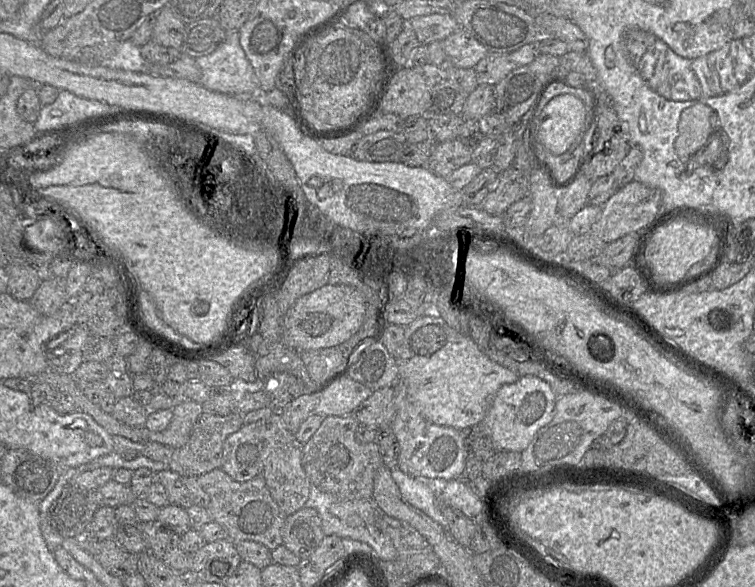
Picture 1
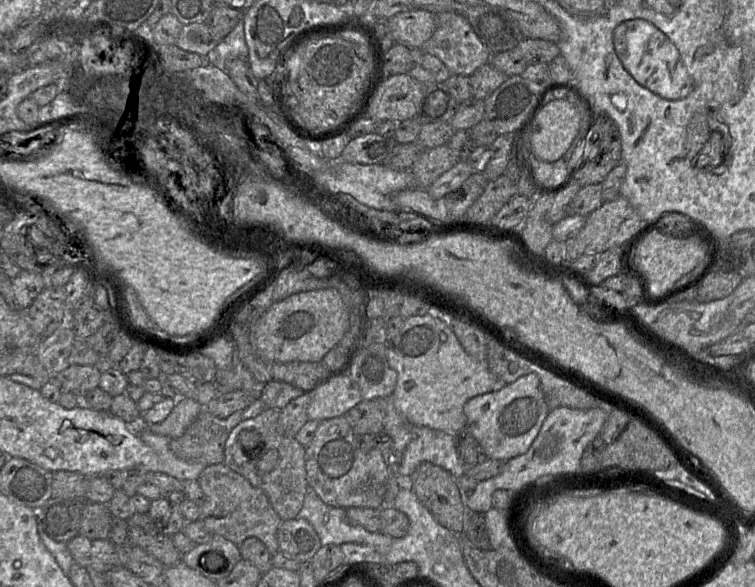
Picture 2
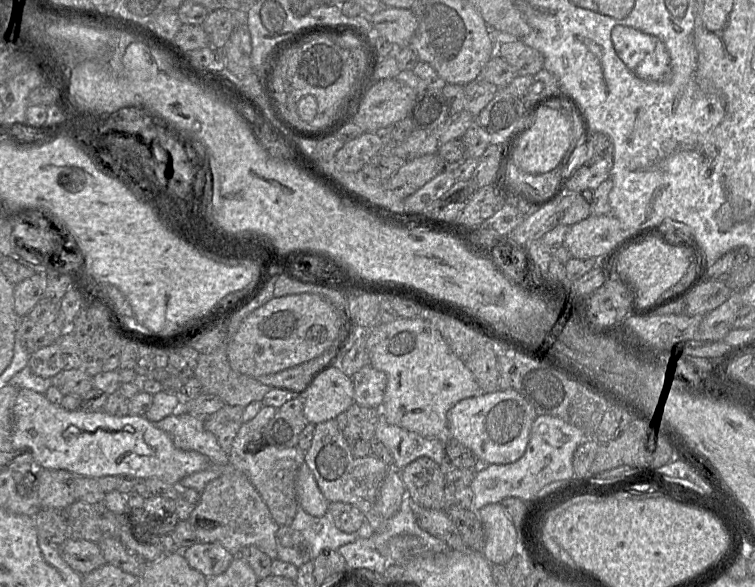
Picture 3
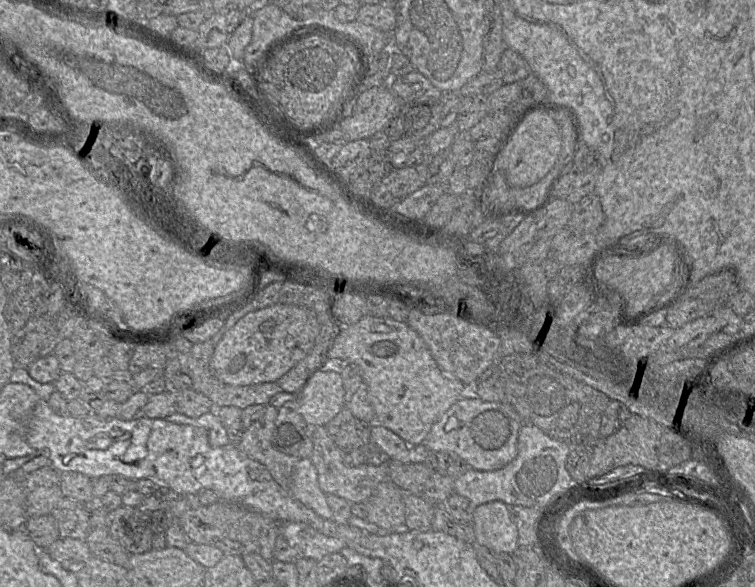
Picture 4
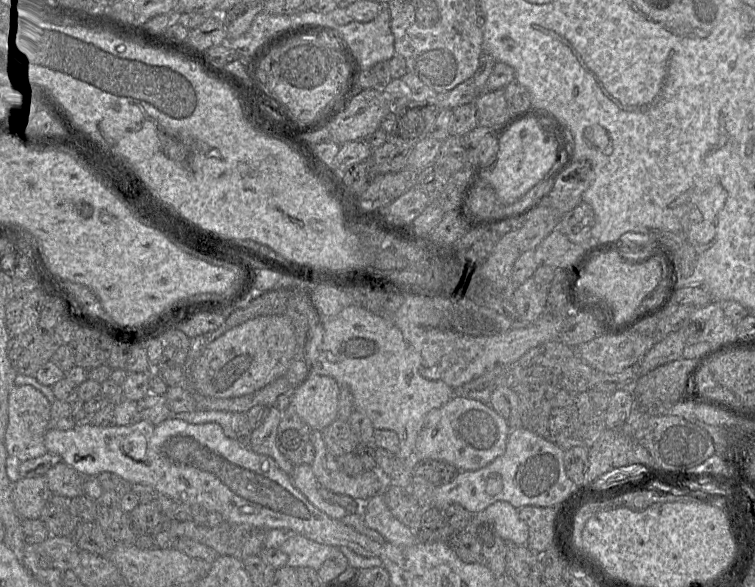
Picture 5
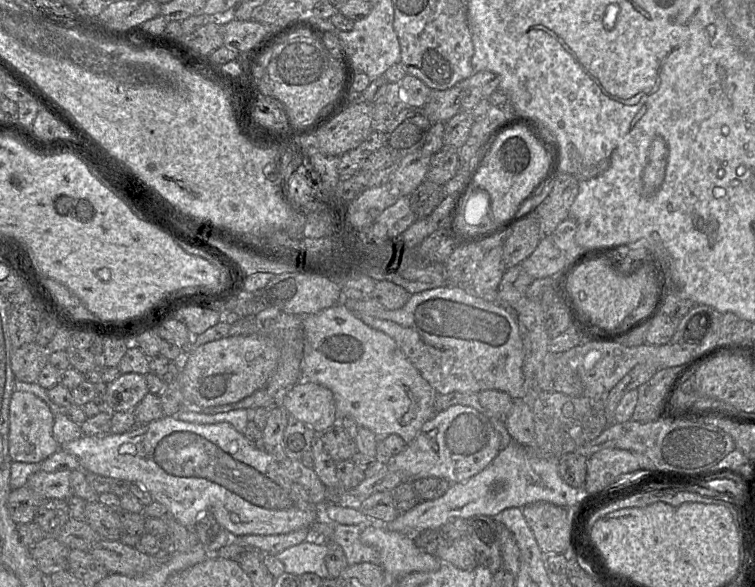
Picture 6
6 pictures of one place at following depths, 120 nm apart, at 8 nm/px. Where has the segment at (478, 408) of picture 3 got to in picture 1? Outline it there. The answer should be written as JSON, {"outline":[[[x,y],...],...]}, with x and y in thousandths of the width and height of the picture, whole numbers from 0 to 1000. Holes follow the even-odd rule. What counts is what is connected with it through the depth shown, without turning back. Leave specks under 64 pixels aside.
{"outline":[[[707,639],[689,641],[682,651],[666,654],[656,671],[640,714],[649,733],[656,768],[693,768],[709,738],[731,716],[738,678],[725,651]]]}

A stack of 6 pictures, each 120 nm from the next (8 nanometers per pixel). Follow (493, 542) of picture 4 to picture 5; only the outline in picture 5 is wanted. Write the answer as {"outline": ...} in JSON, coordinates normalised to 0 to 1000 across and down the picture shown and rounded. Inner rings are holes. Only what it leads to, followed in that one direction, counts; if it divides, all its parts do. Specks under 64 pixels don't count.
{"outline":[[[657,853],[640,869],[641,877],[654,893],[658,908],[673,927],[698,928],[701,903],[689,884],[686,867],[670,853]]]}

